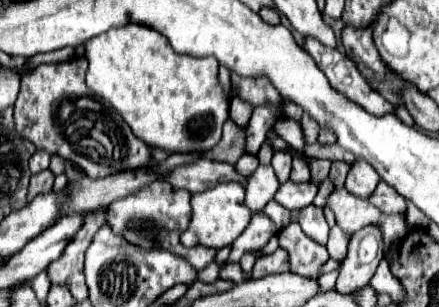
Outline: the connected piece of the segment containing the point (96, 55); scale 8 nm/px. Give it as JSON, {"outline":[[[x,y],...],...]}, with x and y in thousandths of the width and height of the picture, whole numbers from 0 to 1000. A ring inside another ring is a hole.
{"outline":[[[296,72],[278,91],[246,98],[196,143],[196,189],[205,202],[196,274],[228,319],[246,326],[260,358],[296,404],[301,430],[328,456],[337,476],[369,482],[378,495],[401,489],[474,489],[492,476],[506,436],[506,404],[519,391],[524,326],[497,274],[497,195],[487,182],[442,189],[415,182],[392,163],[378,117],[360,98]]]}

